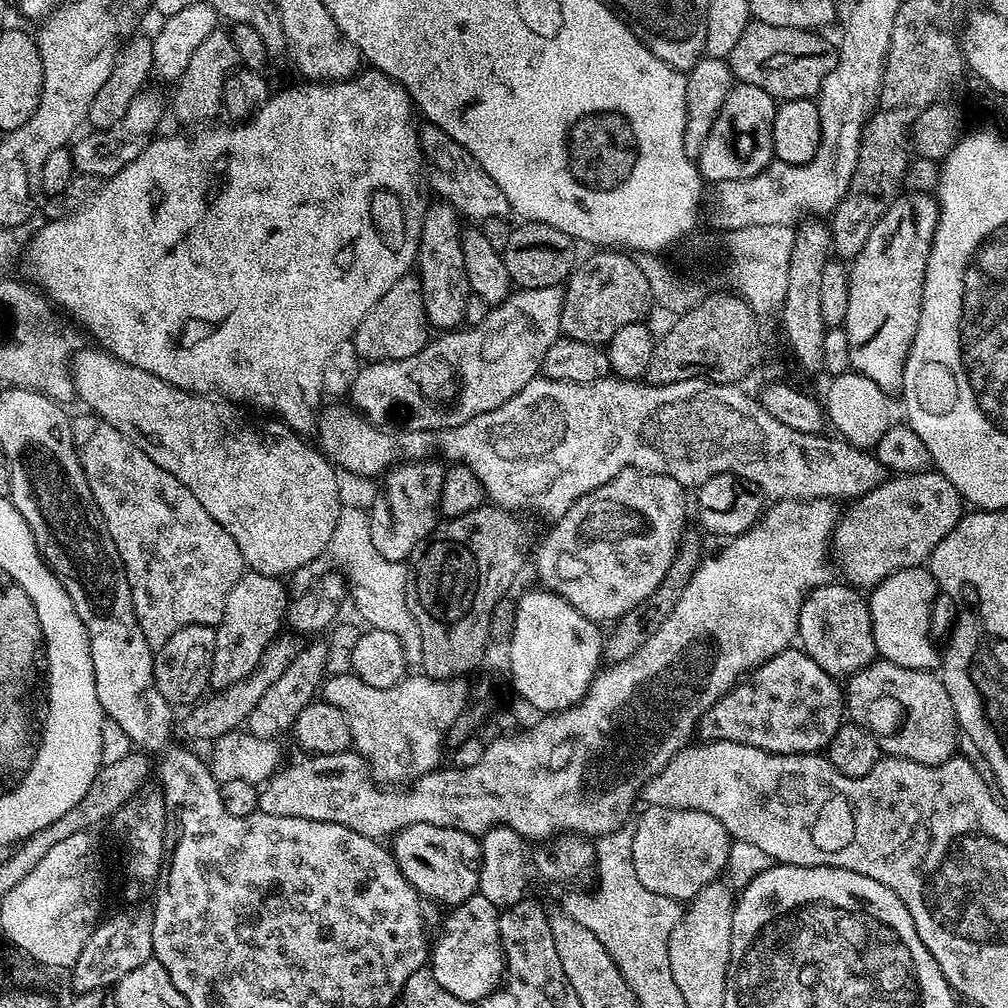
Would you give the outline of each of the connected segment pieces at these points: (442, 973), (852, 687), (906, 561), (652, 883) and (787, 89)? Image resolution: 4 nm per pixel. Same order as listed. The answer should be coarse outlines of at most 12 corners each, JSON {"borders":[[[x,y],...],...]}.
{"borders":[[[477,892],[430,952],[444,990],[479,1003],[503,981],[499,909]],[[883,658],[846,680],[881,753],[944,764],[956,712],[935,671]],[[938,470],[845,508],[830,552],[875,588],[921,567],[966,512]],[[643,809],[634,874],[690,902],[728,866],[730,837],[698,810]],[[750,22],[727,56],[773,100],[819,97],[837,49],[819,31]]]}

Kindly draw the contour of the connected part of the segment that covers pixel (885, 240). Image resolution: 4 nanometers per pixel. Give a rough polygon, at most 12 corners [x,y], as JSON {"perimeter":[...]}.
{"perimeter":[[897,195],[847,273],[855,371],[899,393],[940,209]]}

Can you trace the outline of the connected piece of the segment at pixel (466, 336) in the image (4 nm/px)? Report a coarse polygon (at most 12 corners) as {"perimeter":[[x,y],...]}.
{"perimeter":[[564,288],[513,291],[486,318],[352,380],[373,422],[462,426],[541,375]]}

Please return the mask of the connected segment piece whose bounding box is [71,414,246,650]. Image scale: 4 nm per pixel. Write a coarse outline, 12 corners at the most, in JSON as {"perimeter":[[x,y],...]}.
{"perimeter":[[95,414],[71,417],[155,650],[219,624],[238,542]]}

